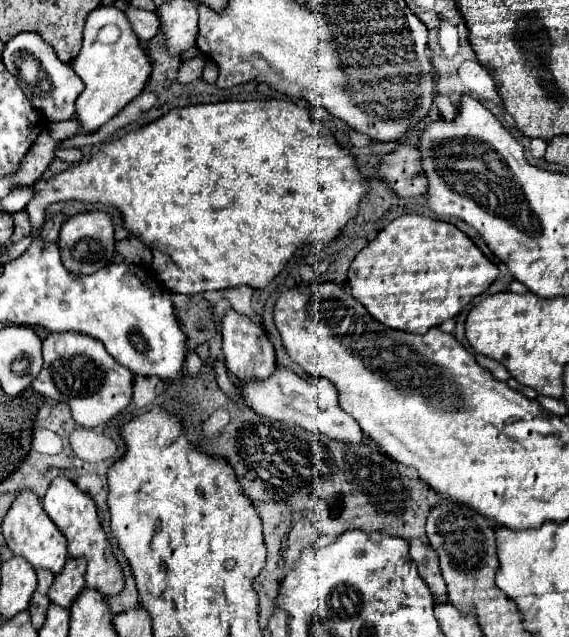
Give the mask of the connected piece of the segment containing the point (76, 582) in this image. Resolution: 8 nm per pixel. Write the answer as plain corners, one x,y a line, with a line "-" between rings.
68,560
64,566
64,572
60,572
60,576
56,576
56,580
48,592
50,602
54,602
62,608
70,608
72,602
76,600
76,596
86,586
84,576
86,576
84,560

